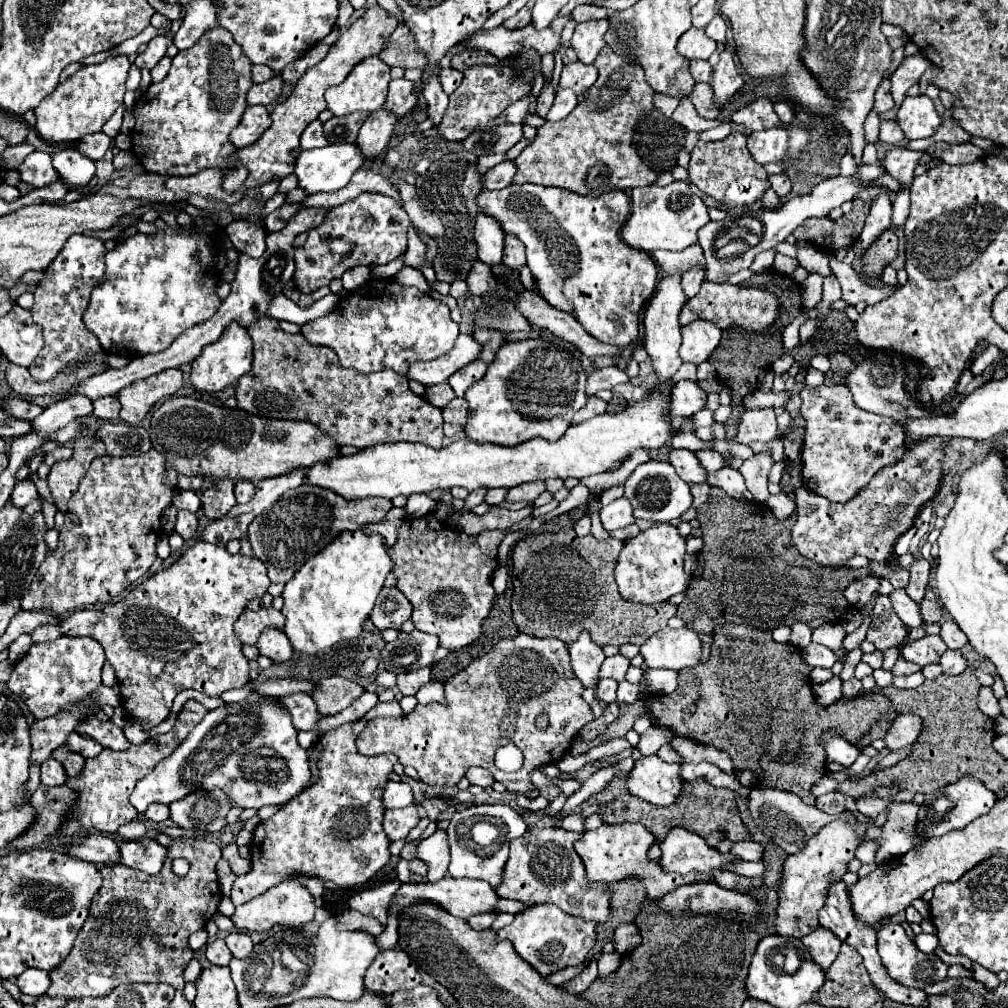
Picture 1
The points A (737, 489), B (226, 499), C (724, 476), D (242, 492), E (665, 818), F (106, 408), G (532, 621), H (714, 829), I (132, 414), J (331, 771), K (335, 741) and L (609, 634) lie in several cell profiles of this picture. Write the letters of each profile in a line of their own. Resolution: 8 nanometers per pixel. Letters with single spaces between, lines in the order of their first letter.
A C
B
D
E H
F
G L
I
J K

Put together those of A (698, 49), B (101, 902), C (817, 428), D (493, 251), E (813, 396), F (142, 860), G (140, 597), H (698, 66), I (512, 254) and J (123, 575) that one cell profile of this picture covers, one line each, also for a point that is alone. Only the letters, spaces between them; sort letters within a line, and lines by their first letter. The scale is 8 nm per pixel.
A
B
C E
D
F
G
H
I
J

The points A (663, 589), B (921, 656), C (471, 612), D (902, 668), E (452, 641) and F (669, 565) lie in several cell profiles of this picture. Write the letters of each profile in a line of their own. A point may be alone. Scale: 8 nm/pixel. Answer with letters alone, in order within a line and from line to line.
A F
B
C E
D

